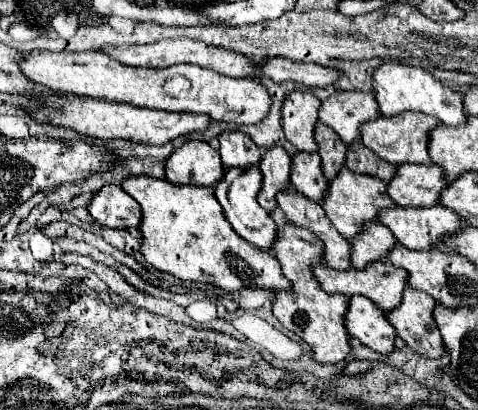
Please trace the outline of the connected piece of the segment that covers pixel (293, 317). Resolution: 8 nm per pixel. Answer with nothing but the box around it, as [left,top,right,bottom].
[272,223,352,363]

